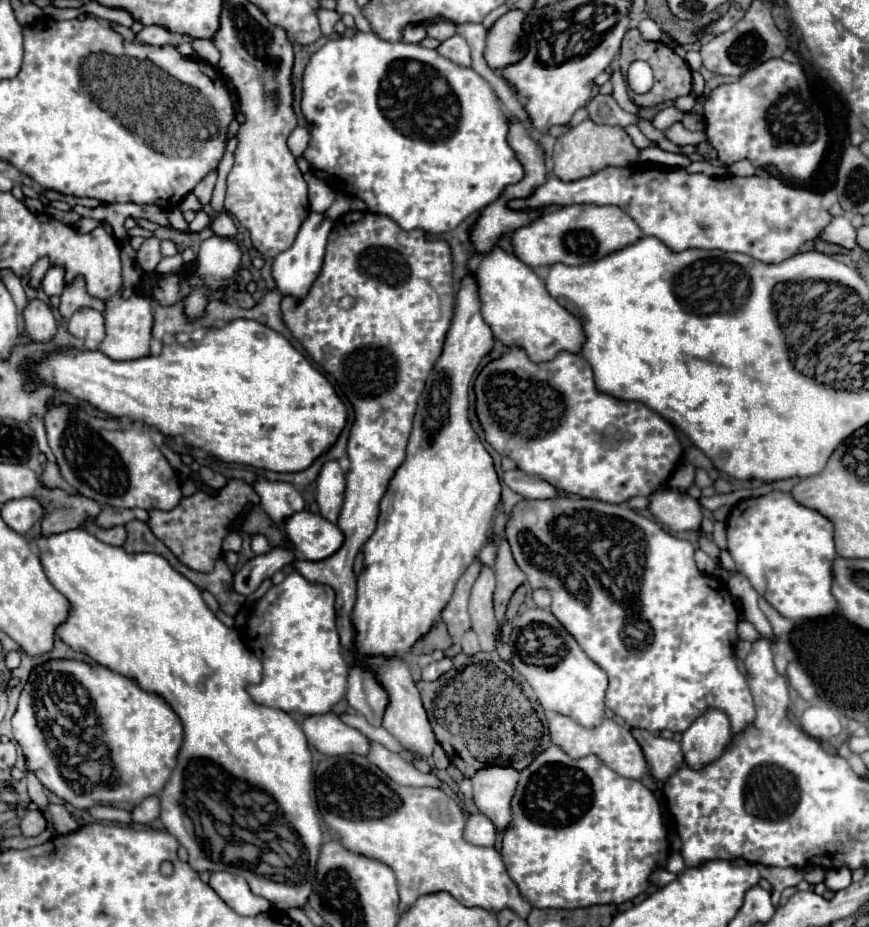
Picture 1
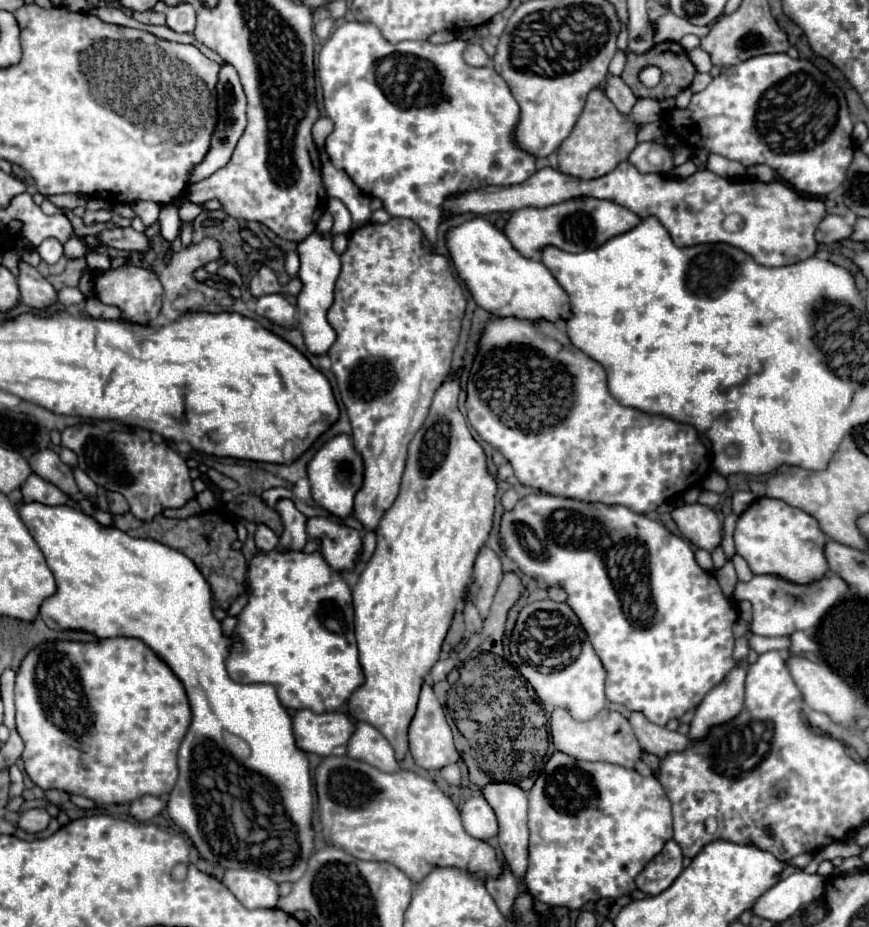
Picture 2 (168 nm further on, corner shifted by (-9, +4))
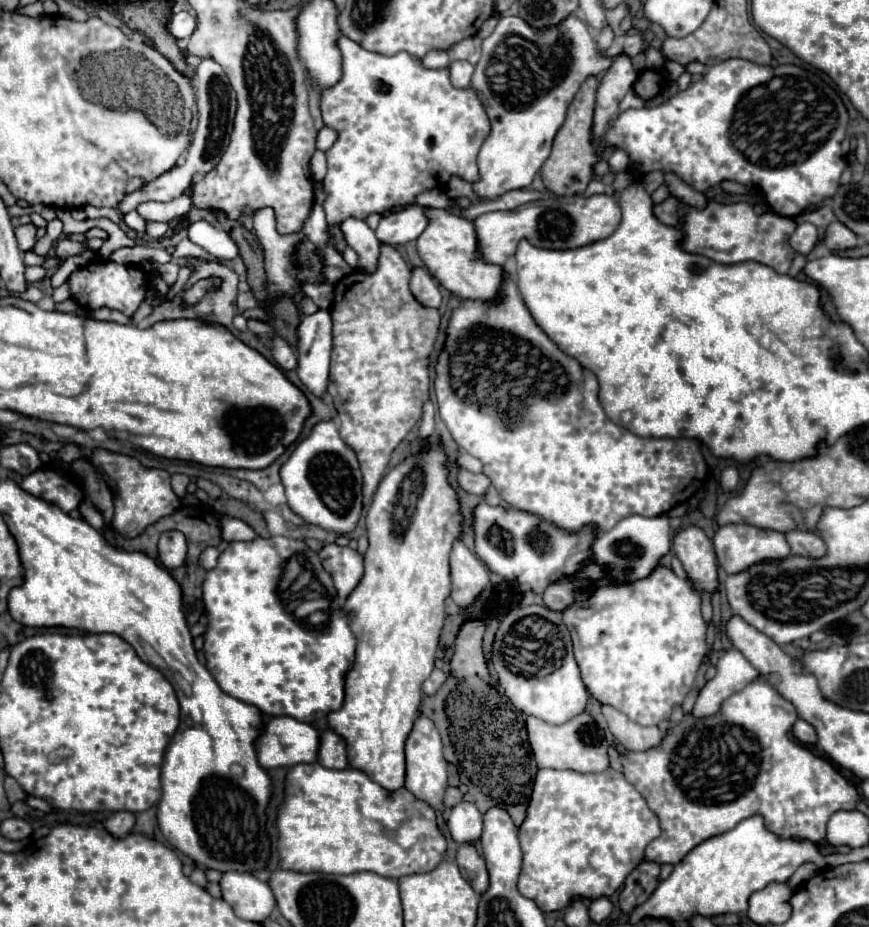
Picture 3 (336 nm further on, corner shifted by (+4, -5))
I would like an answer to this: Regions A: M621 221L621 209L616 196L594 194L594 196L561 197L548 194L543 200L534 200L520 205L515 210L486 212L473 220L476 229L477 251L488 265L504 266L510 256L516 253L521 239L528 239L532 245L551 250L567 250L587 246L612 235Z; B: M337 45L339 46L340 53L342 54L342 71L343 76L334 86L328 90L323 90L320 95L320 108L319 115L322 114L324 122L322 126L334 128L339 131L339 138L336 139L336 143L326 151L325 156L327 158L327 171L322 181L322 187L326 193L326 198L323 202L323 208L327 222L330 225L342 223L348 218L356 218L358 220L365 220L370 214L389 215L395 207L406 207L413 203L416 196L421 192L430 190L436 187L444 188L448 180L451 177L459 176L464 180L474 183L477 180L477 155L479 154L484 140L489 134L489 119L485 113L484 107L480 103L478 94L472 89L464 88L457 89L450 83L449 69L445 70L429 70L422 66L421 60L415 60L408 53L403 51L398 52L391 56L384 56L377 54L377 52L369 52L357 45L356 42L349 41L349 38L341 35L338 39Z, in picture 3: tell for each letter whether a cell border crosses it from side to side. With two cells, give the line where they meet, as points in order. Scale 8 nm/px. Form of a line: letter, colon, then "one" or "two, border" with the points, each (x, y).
A: one
B: one

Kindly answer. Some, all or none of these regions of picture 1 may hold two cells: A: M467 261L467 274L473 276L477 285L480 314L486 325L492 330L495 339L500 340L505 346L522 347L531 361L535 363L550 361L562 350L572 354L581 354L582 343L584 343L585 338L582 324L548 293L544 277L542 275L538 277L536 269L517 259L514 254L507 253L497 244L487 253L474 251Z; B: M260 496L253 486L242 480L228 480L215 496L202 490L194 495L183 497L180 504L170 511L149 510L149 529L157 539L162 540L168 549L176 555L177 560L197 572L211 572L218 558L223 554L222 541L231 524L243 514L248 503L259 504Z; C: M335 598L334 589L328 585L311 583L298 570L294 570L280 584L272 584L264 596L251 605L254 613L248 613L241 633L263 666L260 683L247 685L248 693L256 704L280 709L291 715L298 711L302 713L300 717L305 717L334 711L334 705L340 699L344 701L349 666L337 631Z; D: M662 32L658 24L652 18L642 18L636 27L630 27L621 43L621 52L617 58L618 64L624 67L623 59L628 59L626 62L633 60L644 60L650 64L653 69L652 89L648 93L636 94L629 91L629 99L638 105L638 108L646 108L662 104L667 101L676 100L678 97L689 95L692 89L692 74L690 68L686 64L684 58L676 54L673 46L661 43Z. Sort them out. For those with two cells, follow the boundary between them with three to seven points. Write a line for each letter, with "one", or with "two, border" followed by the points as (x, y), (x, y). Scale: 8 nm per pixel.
A: one
B: one
C: one
D: two, border (636, 27), (646, 40), (658, 40)

